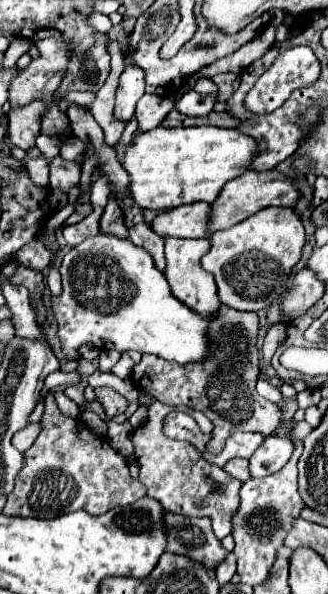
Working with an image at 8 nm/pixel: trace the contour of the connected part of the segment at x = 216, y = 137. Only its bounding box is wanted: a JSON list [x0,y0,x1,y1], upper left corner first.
[123,127,257,209]

